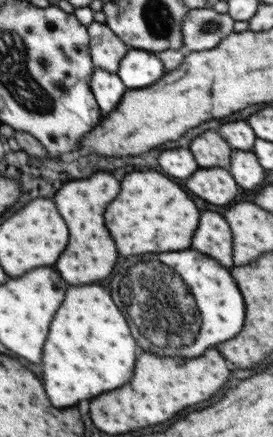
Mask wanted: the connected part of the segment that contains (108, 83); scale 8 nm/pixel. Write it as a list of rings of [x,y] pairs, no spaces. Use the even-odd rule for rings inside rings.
[[[99,68],[93,71],[90,87],[103,112],[111,112],[119,104],[126,88],[117,73]]]

